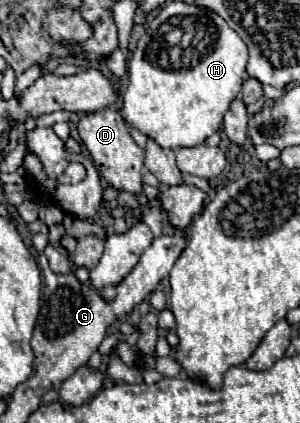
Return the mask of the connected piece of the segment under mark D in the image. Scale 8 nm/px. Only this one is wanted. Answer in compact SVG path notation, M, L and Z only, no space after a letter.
M103 109L89 113L81 117L79 125L79 137L85 143L87 151L91 153L91 159L99 171L99 175L113 185L119 191L129 191L139 195L141 193L141 167L143 167L143 151L135 145L135 141L129 135L129 127L119 115L117 109Z

